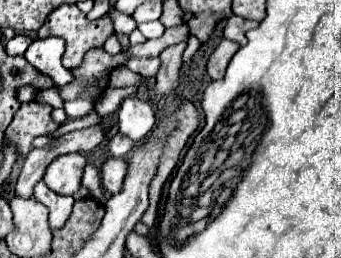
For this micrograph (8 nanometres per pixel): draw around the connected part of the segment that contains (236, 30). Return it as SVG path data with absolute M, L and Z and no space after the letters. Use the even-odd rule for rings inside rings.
M230 16L228 22L226 22L226 28L224 28L224 38L234 40L240 46L244 46L246 44L246 36L244 34L250 28L256 28L256 26L258 26L258 22L254 22L254 20L246 20L246 18L240 18L240 16Z

